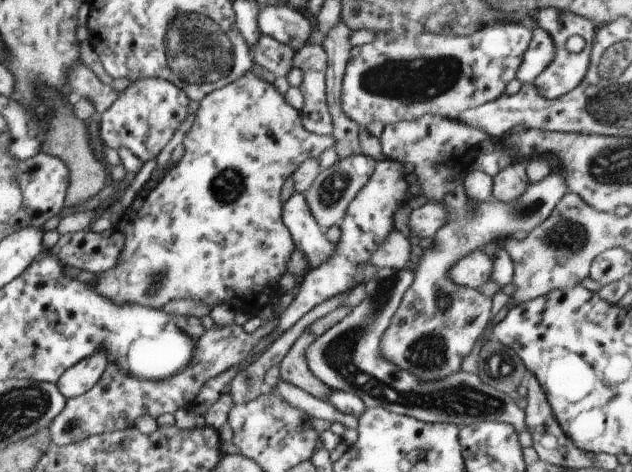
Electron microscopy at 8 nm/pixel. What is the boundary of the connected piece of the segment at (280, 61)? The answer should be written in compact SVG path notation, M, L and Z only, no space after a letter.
M262 34L252 53L255 63L274 73L276 78L287 77L292 71L295 51L269 35Z

